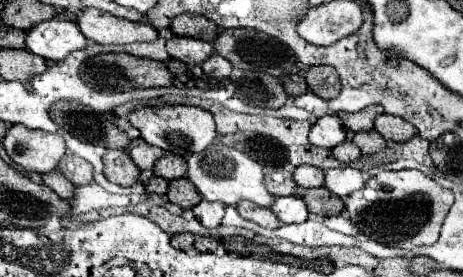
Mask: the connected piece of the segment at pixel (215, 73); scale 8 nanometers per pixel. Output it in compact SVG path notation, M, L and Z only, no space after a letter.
M212 54L204 64L202 64L202 70L212 76L212 78L228 78L230 72L232 72L232 64L222 58L220 54Z

